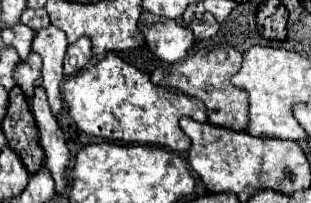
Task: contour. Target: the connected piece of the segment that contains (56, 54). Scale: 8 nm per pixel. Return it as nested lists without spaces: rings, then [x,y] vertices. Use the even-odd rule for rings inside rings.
[[[49,24],[41,30],[35,30],[31,48],[33,48],[33,52],[37,52],[43,58],[43,68],[41,68],[43,84],[41,86],[45,88],[49,106],[51,106],[53,114],[57,116],[63,108],[59,88],[61,88],[61,80],[63,80],[63,56],[67,50],[65,32],[53,24]]]

